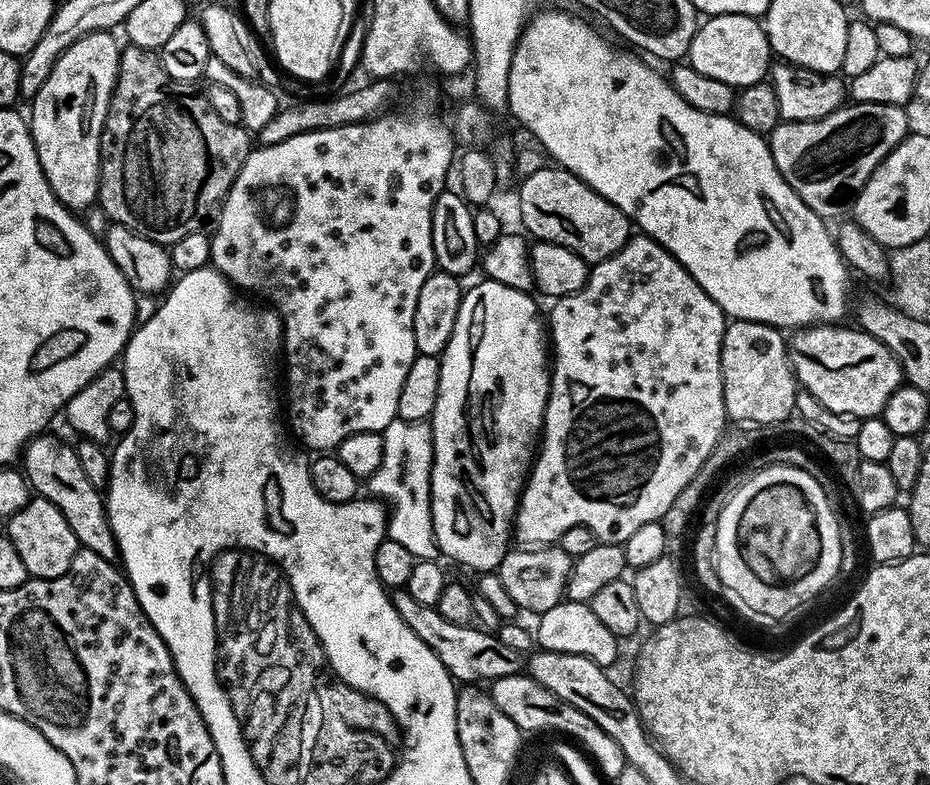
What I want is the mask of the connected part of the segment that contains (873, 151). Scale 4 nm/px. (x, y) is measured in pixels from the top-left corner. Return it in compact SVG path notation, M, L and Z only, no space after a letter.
M845 103L826 118L798 122L786 120L776 125L767 137L774 166L786 182L814 210L825 218L839 217L840 208L847 209L851 201L866 186L870 174L909 135L908 116L898 104Z

